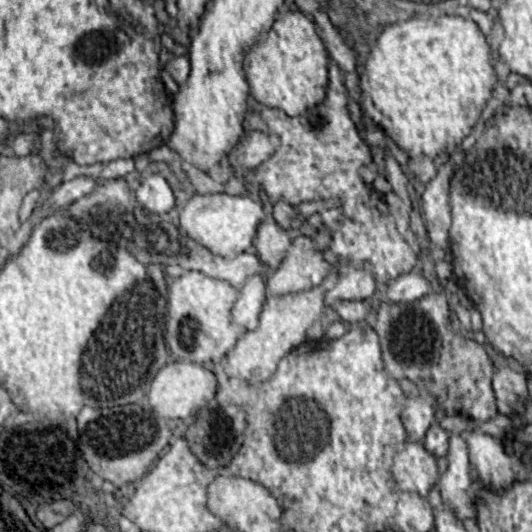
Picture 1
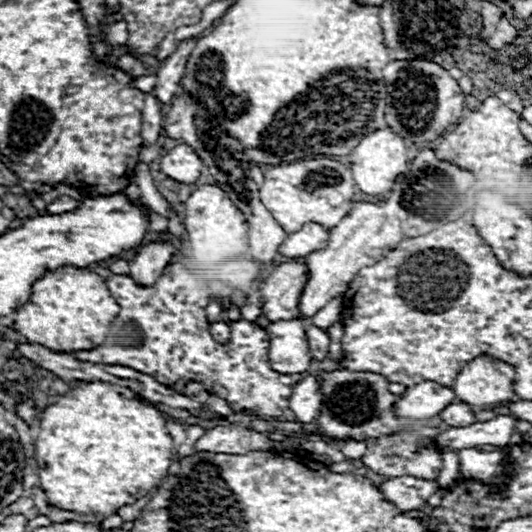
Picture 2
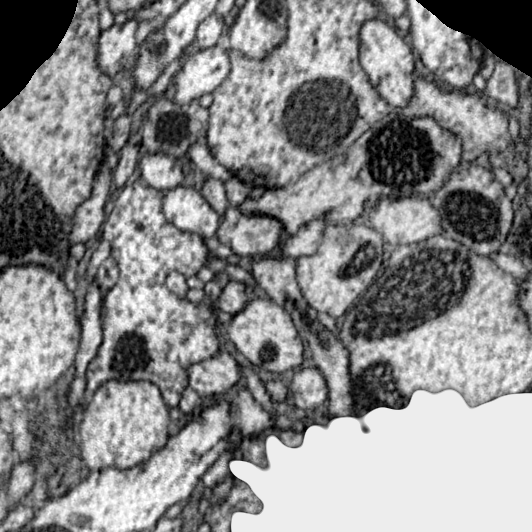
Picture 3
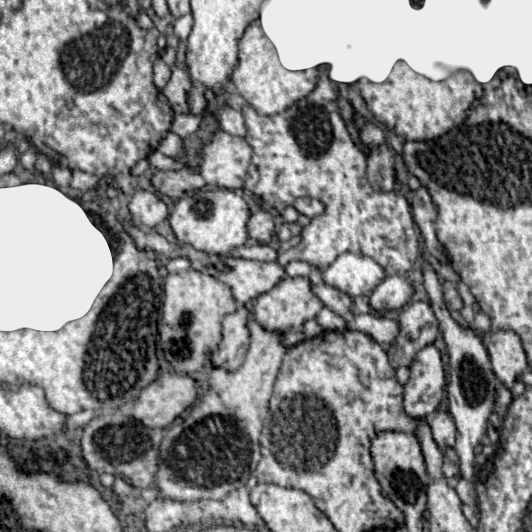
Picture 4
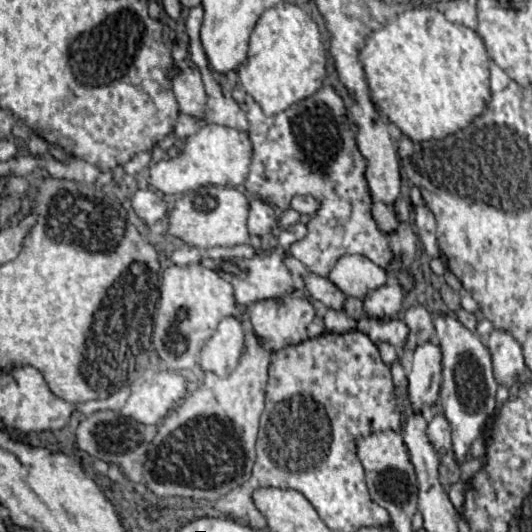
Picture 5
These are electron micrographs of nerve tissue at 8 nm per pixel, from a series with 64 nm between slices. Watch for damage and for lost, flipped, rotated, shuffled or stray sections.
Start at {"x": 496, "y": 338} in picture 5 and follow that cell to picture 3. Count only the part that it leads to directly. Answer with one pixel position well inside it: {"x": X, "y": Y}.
{"x": 116, "y": 44}

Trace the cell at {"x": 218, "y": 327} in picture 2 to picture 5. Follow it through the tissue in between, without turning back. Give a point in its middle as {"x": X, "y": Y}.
{"x": 306, "y": 205}

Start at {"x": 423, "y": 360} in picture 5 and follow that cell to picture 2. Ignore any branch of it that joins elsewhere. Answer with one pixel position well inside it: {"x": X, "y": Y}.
{"x": 424, "y": 401}

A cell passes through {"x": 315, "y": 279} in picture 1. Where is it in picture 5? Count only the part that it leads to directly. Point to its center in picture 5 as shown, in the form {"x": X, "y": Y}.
{"x": 277, "y": 325}

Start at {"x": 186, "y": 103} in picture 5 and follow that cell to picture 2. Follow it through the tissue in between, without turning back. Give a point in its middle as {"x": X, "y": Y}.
{"x": 63, "y": 204}

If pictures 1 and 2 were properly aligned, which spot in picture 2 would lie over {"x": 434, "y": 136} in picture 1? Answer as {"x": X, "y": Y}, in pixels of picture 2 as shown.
{"x": 156, "y": 448}

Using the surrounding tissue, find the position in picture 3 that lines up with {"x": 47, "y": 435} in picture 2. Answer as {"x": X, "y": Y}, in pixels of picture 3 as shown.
{"x": 2, "y": 383}

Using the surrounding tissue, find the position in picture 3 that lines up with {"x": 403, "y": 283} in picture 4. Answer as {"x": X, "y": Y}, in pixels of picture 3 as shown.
{"x": 152, "y": 173}

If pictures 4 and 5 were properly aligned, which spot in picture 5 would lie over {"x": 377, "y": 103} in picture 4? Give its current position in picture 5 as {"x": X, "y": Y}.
{"x": 384, "y": 106}

